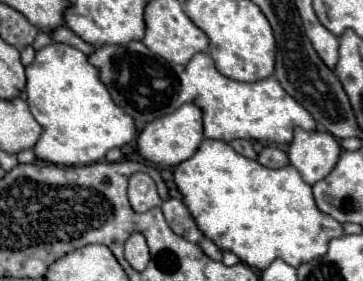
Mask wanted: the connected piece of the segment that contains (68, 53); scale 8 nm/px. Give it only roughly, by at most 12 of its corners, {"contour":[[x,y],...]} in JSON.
{"contour":[[51,43],[25,75],[53,165],[89,165],[135,139],[79,49]]}

